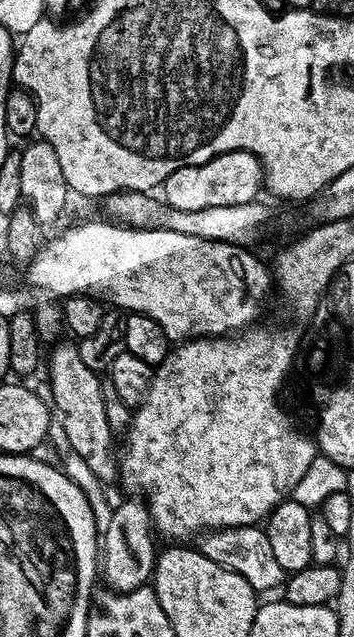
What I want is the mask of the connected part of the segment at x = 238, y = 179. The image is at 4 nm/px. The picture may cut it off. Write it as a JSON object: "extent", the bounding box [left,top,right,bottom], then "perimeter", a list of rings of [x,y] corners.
{"extent":[161,151,265,210],"perimeter":[[[230,151],[201,165],[182,167],[161,184],[161,199],[167,207],[181,210],[217,209],[221,205],[245,205],[256,202],[259,186],[265,183],[263,166],[248,151]]]}

